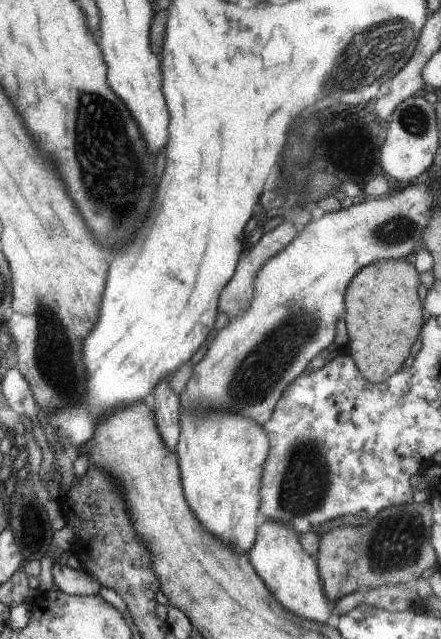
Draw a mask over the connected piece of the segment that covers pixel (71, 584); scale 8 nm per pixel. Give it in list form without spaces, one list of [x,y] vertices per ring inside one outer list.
[[[55,561],[51,566],[53,587],[68,595],[98,595],[101,585],[82,569],[76,570]]]

